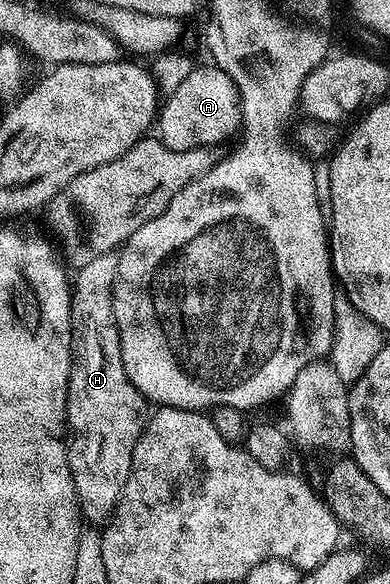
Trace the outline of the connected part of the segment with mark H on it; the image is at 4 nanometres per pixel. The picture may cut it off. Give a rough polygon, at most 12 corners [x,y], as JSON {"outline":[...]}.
{"outline":[[119,264],[71,286],[65,409],[82,519],[121,499],[147,400],[123,364]]}

